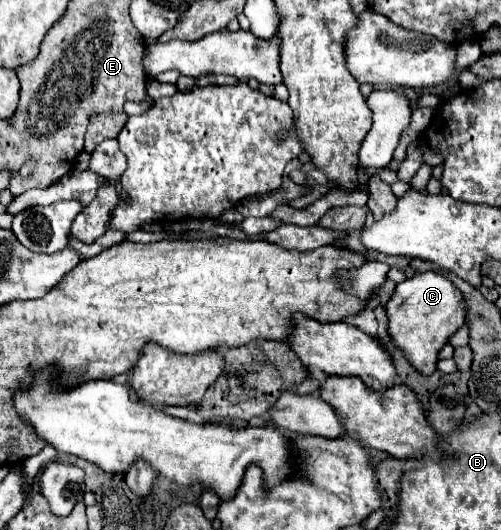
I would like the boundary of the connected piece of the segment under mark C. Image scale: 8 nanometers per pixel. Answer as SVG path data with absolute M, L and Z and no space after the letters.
M418 272L400 282L386 306L390 320L390 336L394 344L408 356L408 360L424 374L436 370L438 352L462 324L468 304L454 282L438 272Z

